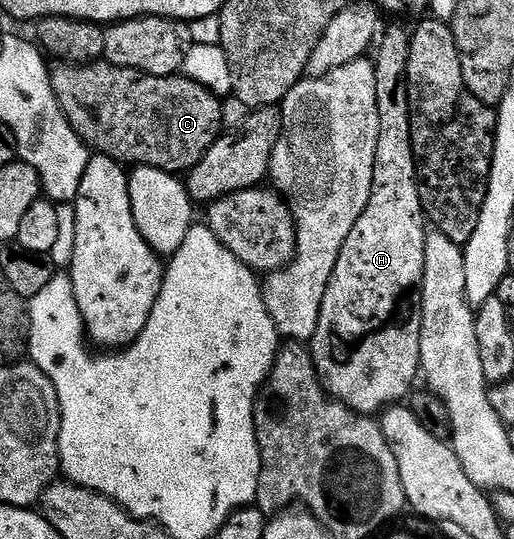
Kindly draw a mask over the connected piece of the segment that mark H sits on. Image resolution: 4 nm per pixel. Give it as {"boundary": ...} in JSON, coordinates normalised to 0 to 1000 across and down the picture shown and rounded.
{"boundary":[[[759,50],[741,59],[732,80],[735,104],[726,104],[728,134],[732,135],[732,195],[739,232],[735,234],[735,260],[732,262],[732,299],[728,301],[728,327],[724,328],[724,358],[716,365],[716,380],[708,395],[700,395],[700,410],[685,417],[685,432],[677,432],[677,447],[669,447],[669,462],[661,462],[661,477],[654,477],[654,499],[646,499],[646,514],[638,521],[638,536],[630,536],[630,558],[623,566],[623,596],[615,603],[615,618],[607,631],[607,657],[611,681],[619,686],[619,705],[634,731],[661,744],[677,759],[696,770],[733,772],[751,761],[780,750],[807,724],[817,703],[817,603],[821,601],[821,523],[825,521],[825,455],[833,434],[833,408],[821,388],[821,367],[813,349],[813,304],[805,301],[805,271],[798,252],[798,182],[794,180],[794,98],[798,96],[796,56],[782,50]]]}

